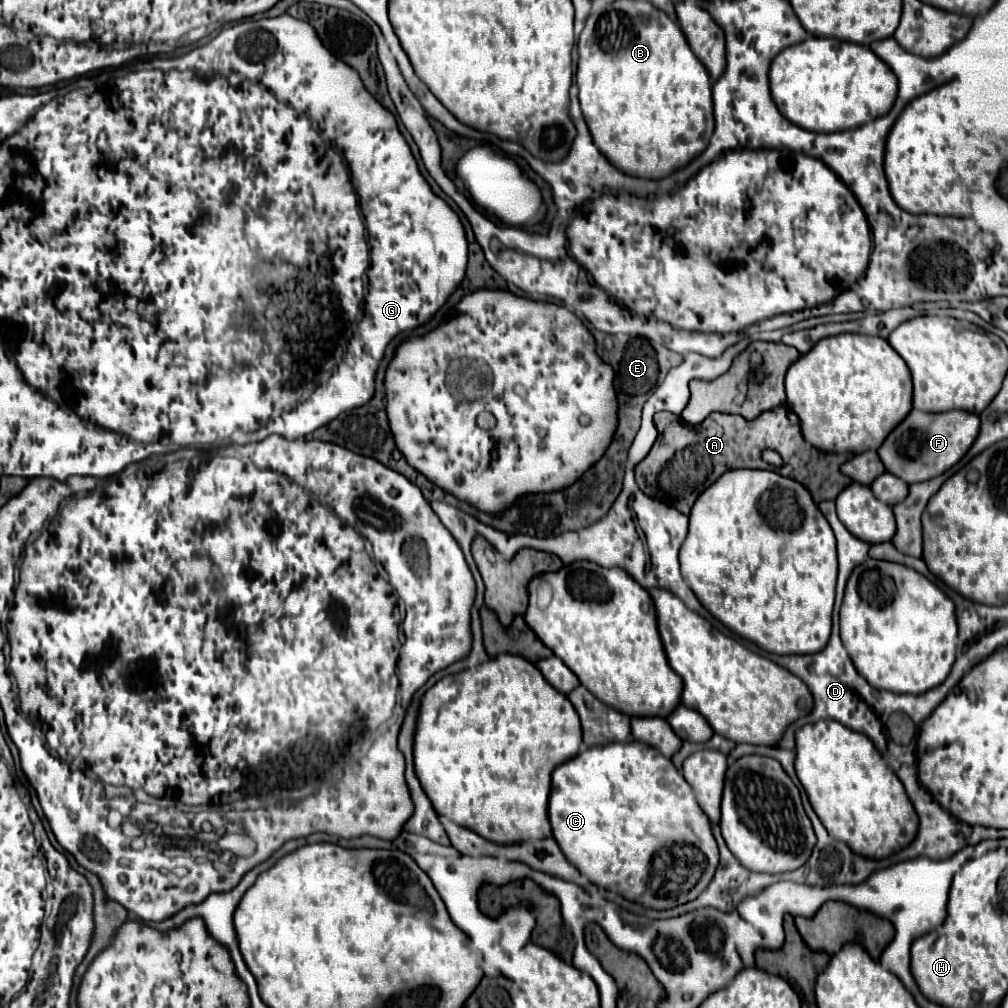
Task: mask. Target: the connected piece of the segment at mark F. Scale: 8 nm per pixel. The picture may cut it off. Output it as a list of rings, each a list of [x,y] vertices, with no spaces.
[[[913,409],[897,429],[879,447],[879,457],[889,473],[903,479],[905,483],[929,481],[949,467],[953,467],[973,445],[979,433],[979,417],[967,411],[947,411],[947,413],[923,413]]]

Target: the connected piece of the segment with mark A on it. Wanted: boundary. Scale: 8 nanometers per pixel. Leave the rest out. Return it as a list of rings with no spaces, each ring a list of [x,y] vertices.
[[[787,403],[769,409],[767,413],[761,413],[751,421],[743,419],[741,415],[713,413],[701,423],[701,427],[691,429],[687,429],[687,423],[681,421],[679,415],[663,411],[655,413],[655,425],[659,437],[649,455],[635,467],[635,479],[645,495],[659,501],[673,501],[673,497],[697,499],[705,491],[701,489],[701,485],[713,485],[725,471],[731,469],[767,469],[767,463],[761,461],[763,449],[773,449],[783,457],[785,465],[775,471],[805,485],[811,491],[815,503],[835,499],[847,485],[851,485],[851,479],[839,471],[845,457],[823,453],[811,447],[803,439],[799,419]]]

